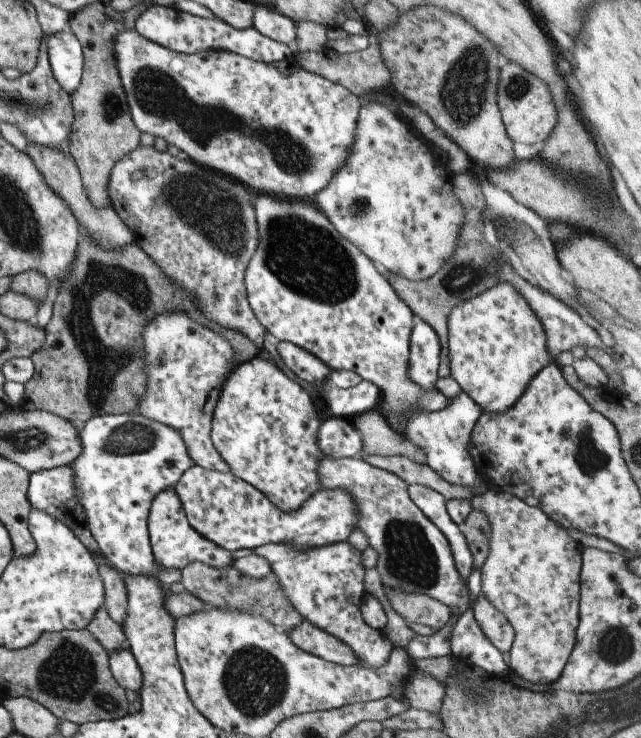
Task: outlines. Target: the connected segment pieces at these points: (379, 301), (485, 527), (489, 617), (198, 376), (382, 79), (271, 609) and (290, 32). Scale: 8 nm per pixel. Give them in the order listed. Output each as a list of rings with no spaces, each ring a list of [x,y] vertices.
[[[256,196],[253,199],[253,216],[255,218],[255,226],[257,226],[257,246],[253,256],[247,260],[245,272],[243,272],[243,286],[249,308],[255,316],[255,320],[261,324],[263,330],[279,341],[289,342],[305,352],[309,352],[315,356],[321,364],[325,364],[331,371],[347,370],[357,374],[362,380],[367,380],[377,384],[377,388],[381,390],[381,408],[377,408],[378,414],[385,420],[385,423],[397,435],[401,434],[403,426],[401,422],[405,422],[405,412],[417,412],[417,408],[423,410],[440,410],[448,406],[448,399],[455,397],[461,388],[451,379],[451,376],[437,377],[435,380],[435,390],[433,392],[421,392],[421,388],[417,388],[407,376],[405,376],[405,360],[407,360],[407,352],[409,351],[409,336],[414,328],[414,317],[406,308],[405,304],[397,298],[397,294],[393,292],[393,288],[389,286],[389,282],[383,278],[383,274],[379,272],[373,264],[361,253],[353,244],[345,241],[333,230],[333,226],[329,224],[329,220],[325,218],[325,214],[321,214],[319,208],[315,208],[311,202],[305,200],[275,200],[275,196]]]
[[[471,512],[464,524],[458,526],[461,536],[471,554],[471,566],[481,567],[485,560],[487,540],[489,540],[489,522],[483,512]]]
[[[479,595],[471,614],[483,635],[501,654],[511,649],[514,640],[513,630],[505,620],[505,616],[493,608],[493,604],[489,604],[485,598]]]
[[[171,308],[169,312],[157,312],[153,320],[147,320],[143,326],[141,356],[145,394],[137,400],[135,412],[179,432],[194,465],[215,472],[230,472],[229,466],[215,452],[208,433],[221,386],[239,366],[235,364],[235,350],[229,340],[225,340],[221,332],[185,316],[181,308]]]
[[[372,41],[368,48],[360,52],[347,53],[344,55],[336,54],[331,50],[324,49],[322,52],[312,52],[307,50],[293,49],[291,59],[297,63],[297,66],[305,72],[317,74],[330,82],[343,86],[348,92],[355,97],[371,92],[380,93],[389,83],[389,74],[385,66],[380,63],[377,46]]]
[[[191,561],[190,564],[179,570],[179,574],[181,574],[181,584],[184,591],[195,596],[201,602],[211,604],[211,606],[259,614],[265,620],[273,622],[273,626],[281,628],[283,632],[289,632],[302,620],[301,616],[295,612],[295,608],[291,608],[289,600],[285,600],[285,594],[281,592],[281,586],[277,584],[277,578],[273,576],[273,572],[267,572],[267,576],[263,580],[253,580],[250,575],[246,579],[235,568],[227,566],[213,568],[213,566],[206,566],[200,561]]]
[[[254,6],[252,28],[283,45],[291,46],[296,39],[295,24],[266,6]]]

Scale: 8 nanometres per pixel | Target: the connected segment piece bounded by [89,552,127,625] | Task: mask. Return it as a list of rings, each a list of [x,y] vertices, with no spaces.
[[[89,552],[93,562],[97,565],[97,572],[101,578],[103,586],[103,608],[109,614],[109,618],[116,624],[125,622],[125,612],[127,612],[127,590],[123,584],[121,574],[114,568],[109,568],[107,564],[98,563],[98,557],[103,558],[100,552],[94,555]]]

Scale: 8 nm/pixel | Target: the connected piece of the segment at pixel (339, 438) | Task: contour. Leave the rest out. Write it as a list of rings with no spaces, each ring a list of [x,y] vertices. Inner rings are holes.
[[[343,417],[323,418],[315,434],[317,448],[329,457],[357,458],[363,446],[359,432]]]

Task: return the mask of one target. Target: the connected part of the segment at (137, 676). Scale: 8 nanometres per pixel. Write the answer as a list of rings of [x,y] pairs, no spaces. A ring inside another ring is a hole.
[[[119,650],[108,656],[107,663],[117,685],[138,695],[141,688],[141,670],[137,667],[131,652]]]

